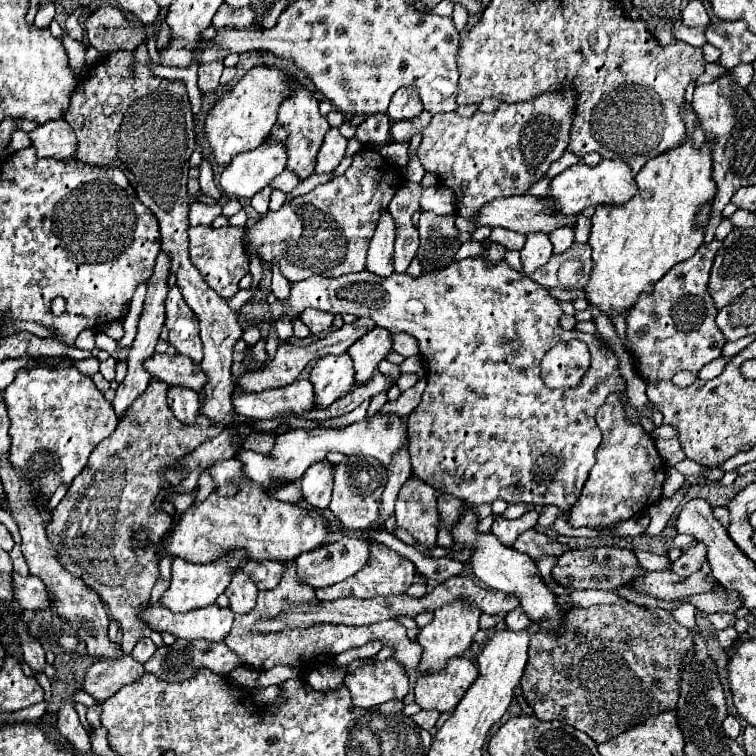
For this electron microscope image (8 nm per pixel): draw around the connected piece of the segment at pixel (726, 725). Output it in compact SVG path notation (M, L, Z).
M728 716L724 722L722 722L722 728L724 732L730 736L730 738L736 738L740 734L740 720L734 718L734 716Z

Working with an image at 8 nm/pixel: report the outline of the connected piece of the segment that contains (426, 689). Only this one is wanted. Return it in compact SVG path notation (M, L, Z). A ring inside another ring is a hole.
M452 658L448 660L448 668L444 672L418 678L414 688L416 704L422 710L452 712L476 678L478 668L468 658Z

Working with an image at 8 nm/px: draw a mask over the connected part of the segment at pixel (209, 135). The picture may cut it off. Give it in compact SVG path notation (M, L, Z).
M254 66L246 76L242 76L230 90L226 90L216 104L208 110L206 120L204 120L204 132L206 140L212 148L214 160L222 166L228 166L230 160L246 150L256 148L262 140L268 138L274 122L276 122L276 112L282 100L290 94L290 88L286 84L288 72L278 70L278 68L268 68L268 66Z

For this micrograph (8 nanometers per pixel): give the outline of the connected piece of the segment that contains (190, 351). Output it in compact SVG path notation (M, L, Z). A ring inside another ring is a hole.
M174 286L166 298L166 328L170 332L170 344L176 348L178 354L192 358L196 364L200 364L202 360L202 342L198 336L198 324L200 320L196 320L192 308L184 304L178 286Z

